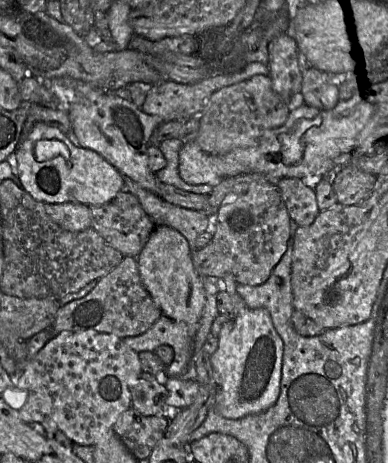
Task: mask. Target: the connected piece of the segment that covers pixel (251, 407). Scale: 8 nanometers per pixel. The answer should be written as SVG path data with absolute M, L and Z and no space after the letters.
M246 307L225 323L218 336L218 348L210 355L213 378L217 385L215 410L225 418L240 419L261 413L273 406L280 395L284 344L276 332L270 313L264 308Z

